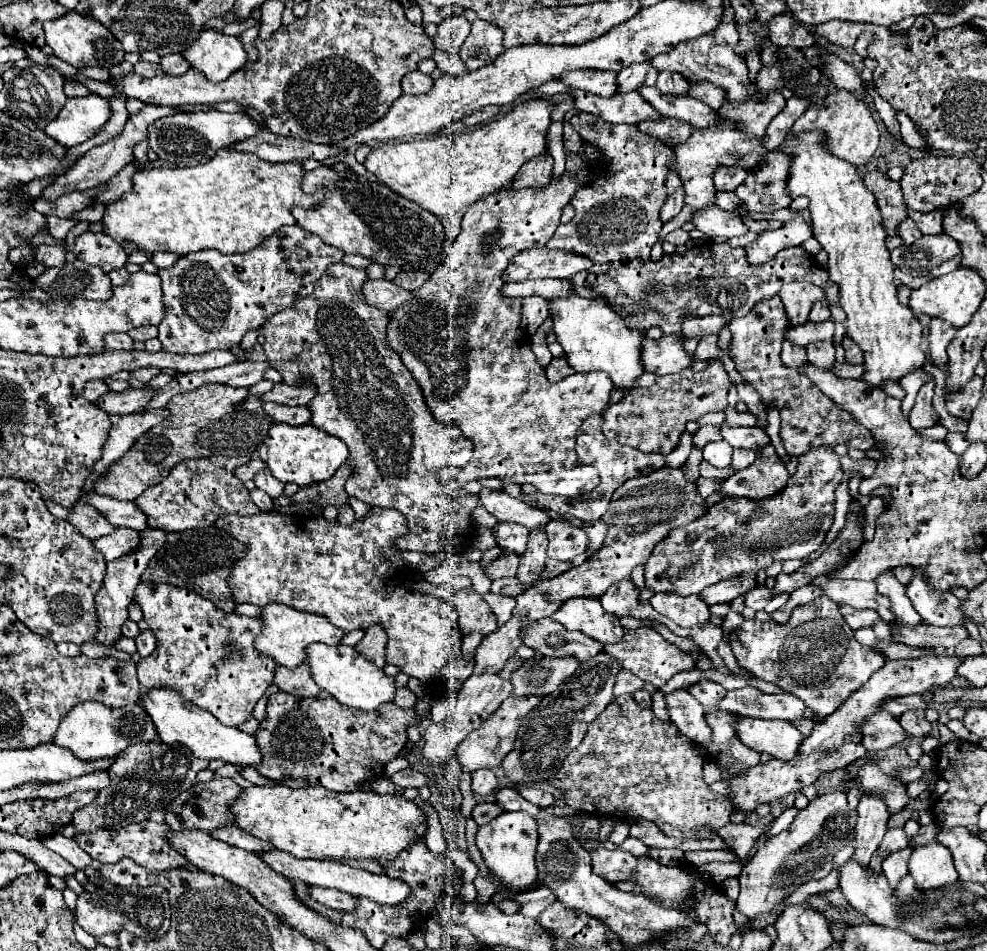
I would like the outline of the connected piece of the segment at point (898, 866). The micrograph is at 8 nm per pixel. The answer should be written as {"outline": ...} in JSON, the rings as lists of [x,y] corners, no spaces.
{"outline":[[[905,847],[905,849],[899,849],[899,851],[889,853],[889,855],[883,859],[883,863],[881,863],[883,875],[887,877],[887,881],[889,881],[891,887],[897,887],[899,881],[907,875],[909,855],[911,855],[911,847]]]}

